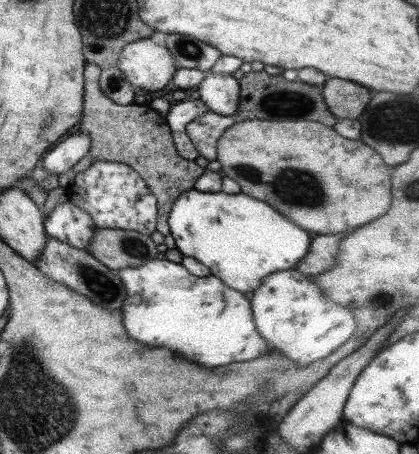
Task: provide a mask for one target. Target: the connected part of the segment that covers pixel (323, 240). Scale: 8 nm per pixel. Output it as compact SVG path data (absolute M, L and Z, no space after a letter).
M351 231L337 232L336 234L313 235L307 255L293 268L303 275L317 276L335 268L338 259L339 242Z

